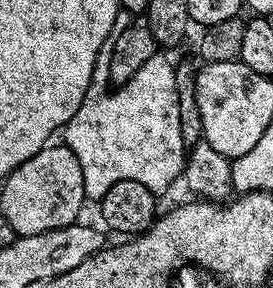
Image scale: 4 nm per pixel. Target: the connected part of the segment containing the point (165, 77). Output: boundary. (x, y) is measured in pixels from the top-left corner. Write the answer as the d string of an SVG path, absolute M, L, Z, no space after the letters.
M104 48L100 51L98 62L92 75L92 83L86 92L86 98L80 108L68 118L65 126L64 143L80 159L80 171L84 171L84 191L87 198L100 199L112 187L112 183L120 183L124 179L132 179L136 183L144 183L156 195L183 176L186 168L188 146L184 143L184 135L180 131L180 103L176 91L176 65L172 60L156 55L128 79L126 85L119 85L113 91L106 93L110 85L110 51Z

